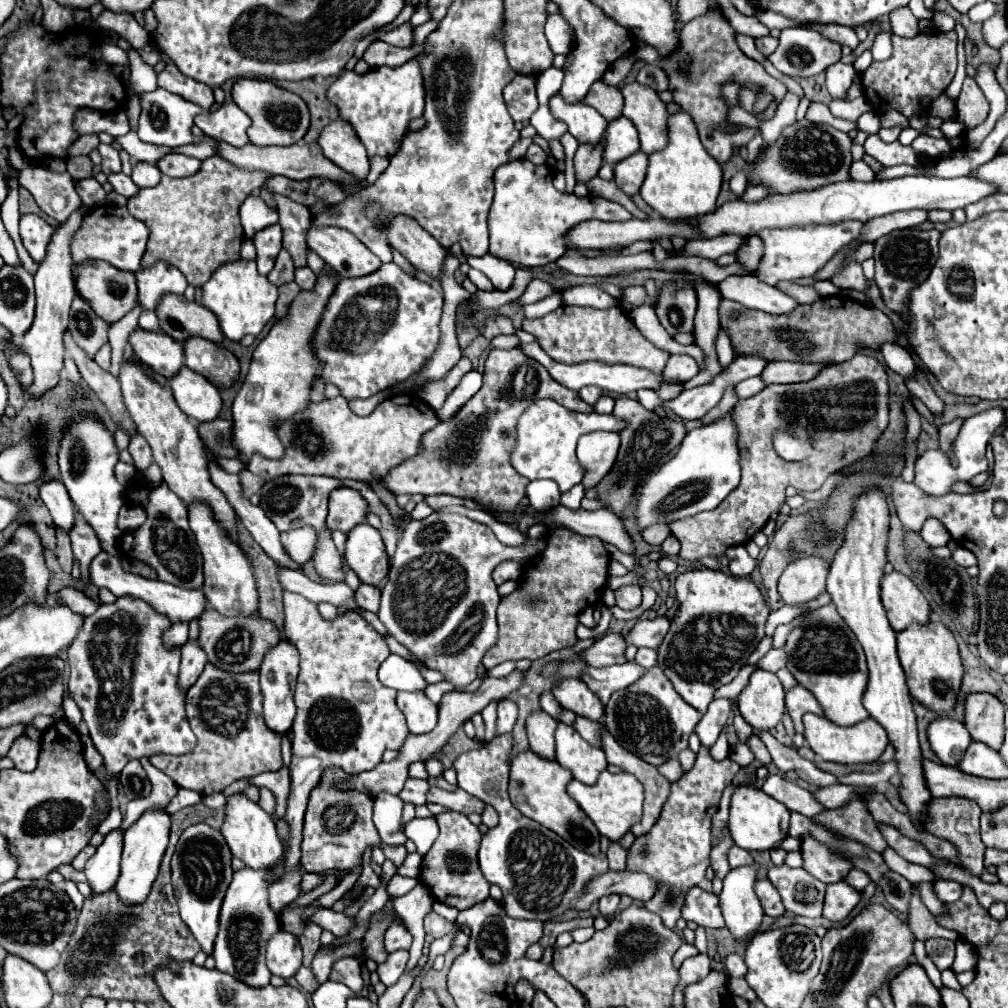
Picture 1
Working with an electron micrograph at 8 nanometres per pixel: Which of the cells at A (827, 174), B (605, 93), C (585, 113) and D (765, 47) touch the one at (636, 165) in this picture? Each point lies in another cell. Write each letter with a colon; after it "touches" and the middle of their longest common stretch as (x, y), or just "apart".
A: apart
B: apart
C: apart
D: apart

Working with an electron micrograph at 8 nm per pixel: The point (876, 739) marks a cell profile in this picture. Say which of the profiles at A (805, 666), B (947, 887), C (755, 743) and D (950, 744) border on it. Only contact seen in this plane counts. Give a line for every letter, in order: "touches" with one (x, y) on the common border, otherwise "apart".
A: touches (846, 725)
B: apart
C: apart
D: apart

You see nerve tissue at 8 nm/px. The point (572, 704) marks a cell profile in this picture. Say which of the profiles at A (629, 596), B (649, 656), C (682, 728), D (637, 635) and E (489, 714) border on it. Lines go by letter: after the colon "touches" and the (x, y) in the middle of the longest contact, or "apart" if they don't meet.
A: apart
B: apart
C: touches (604, 713)
D: apart
E: apart

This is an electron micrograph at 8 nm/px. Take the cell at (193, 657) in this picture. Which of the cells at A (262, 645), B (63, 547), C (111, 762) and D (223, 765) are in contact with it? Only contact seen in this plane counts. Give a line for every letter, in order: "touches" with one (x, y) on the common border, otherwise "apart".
A: touches (203, 649)
B: apart
C: touches (178, 671)
D: touches (199, 676)

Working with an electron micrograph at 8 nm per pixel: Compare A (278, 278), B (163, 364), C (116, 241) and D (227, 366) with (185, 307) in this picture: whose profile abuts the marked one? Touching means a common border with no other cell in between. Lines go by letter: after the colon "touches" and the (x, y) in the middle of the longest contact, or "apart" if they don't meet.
A: apart
B: touches (172, 337)
C: apart
D: touches (202, 337)

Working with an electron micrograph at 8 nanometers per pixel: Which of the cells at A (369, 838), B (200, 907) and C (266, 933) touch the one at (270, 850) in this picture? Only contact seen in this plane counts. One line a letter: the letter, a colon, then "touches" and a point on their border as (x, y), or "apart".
A: apart
B: touches (226, 842)
C: touches (254, 868)

